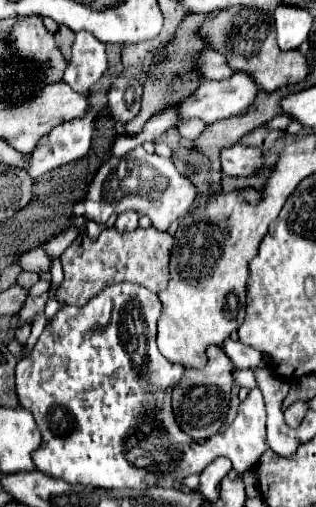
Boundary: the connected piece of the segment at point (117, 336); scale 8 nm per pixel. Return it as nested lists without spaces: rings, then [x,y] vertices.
[[[116,283],[116,285],[104,287],[100,293],[96,293],[96,297],[92,297],[92,301],[88,301],[84,307],[76,307],[76,305],[62,307],[58,311],[56,319],[50,325],[46,325],[44,333],[40,335],[40,339],[34,345],[34,351],[26,359],[20,359],[18,365],[16,365],[16,395],[18,395],[18,401],[26,411],[30,411],[34,415],[36,425],[38,425],[38,429],[42,433],[40,449],[36,449],[36,453],[32,453],[32,461],[34,461],[36,469],[40,469],[40,471],[44,471],[44,473],[48,473],[52,477],[64,479],[68,483],[84,483],[84,485],[96,485],[96,487],[108,487],[108,489],[148,487],[148,481],[154,481],[158,487],[176,487],[176,489],[180,489],[182,479],[186,475],[200,473],[218,455],[228,457],[232,461],[232,465],[234,465],[234,471],[238,471],[238,473],[250,471],[256,465],[260,455],[268,449],[266,447],[266,407],[264,407],[262,391],[258,387],[254,387],[248,393],[246,401],[240,403],[238,415],[232,421],[232,425],[224,433],[214,433],[210,439],[206,439],[206,443],[192,441],[186,433],[182,433],[182,429],[174,421],[172,407],[170,407],[170,393],[172,393],[174,385],[178,385],[178,381],[182,379],[184,367],[180,363],[168,361],[156,347],[156,323],[158,323],[160,313],[162,313],[162,305],[160,305],[158,297],[152,291],[148,291],[148,289],[144,289],[142,285],[136,285],[136,283]]]

